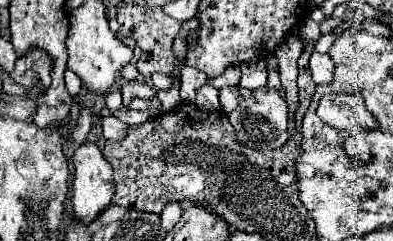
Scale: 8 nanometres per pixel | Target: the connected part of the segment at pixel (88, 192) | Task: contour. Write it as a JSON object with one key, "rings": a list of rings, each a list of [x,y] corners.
{"rings":[[[84,142],[74,154],[74,182],[72,182],[72,204],[74,204],[74,218],[80,224],[94,222],[112,202],[114,196],[114,182],[112,182],[112,166],[102,156],[100,148],[94,142]]]}

